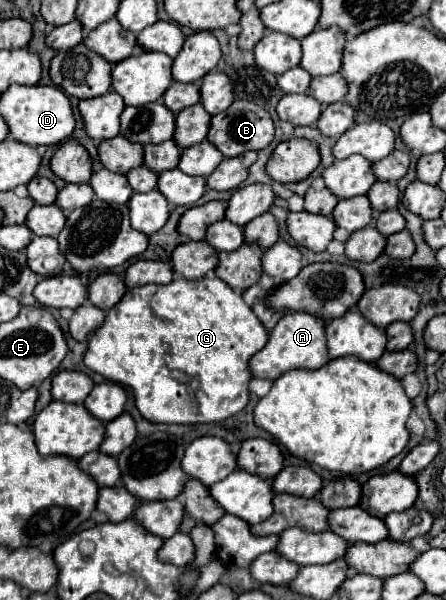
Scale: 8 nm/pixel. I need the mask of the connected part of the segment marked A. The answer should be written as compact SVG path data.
M284 313L284 317L272 329L268 343L262 351L252 355L250 359L250 373L254 379L268 379L274 381L286 371L292 369L316 369L326 365L330 359L326 355L326 337L324 337L324 323L308 313Z

